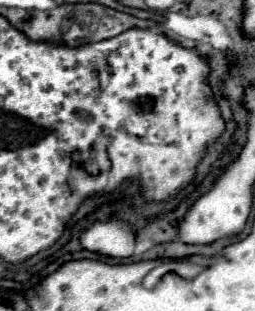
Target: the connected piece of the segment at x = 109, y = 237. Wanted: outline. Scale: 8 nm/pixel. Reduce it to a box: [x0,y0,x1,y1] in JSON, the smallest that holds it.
[81,218,135,258]

